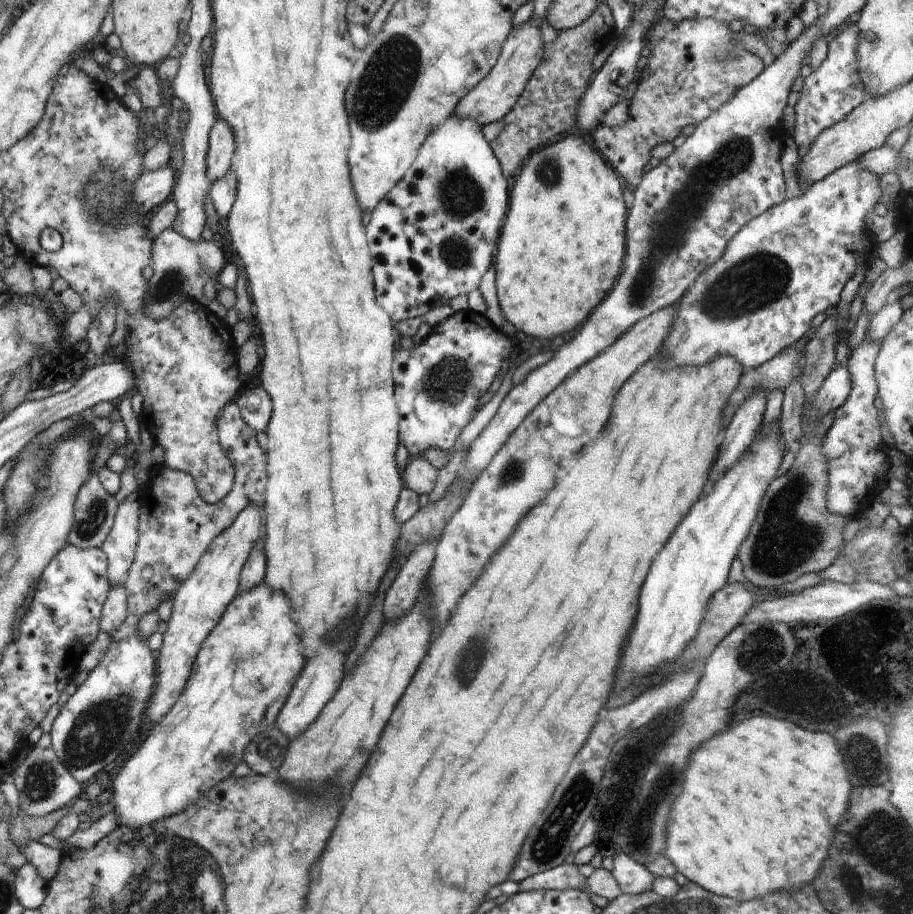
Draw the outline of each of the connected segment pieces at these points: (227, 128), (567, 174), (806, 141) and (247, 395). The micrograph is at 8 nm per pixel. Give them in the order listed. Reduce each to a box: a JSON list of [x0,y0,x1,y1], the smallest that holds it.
[[209,118,237,184],[493,136,627,338],[791,22,866,149],[238,382,272,433]]

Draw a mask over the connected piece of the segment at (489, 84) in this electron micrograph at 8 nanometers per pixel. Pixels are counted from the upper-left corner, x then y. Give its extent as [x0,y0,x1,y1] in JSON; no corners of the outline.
[455,21,544,125]

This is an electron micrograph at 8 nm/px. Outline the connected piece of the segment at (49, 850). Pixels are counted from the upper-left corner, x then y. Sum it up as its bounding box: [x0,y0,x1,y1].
[20,840,65,880]

